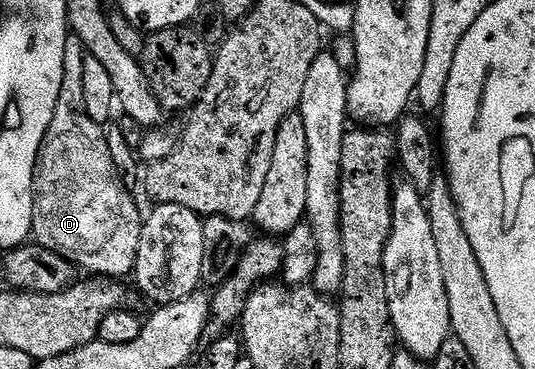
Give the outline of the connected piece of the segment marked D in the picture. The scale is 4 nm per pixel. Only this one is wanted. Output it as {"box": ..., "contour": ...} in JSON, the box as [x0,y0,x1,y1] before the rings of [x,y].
{"box":[33,44,142,279],"contour":[[[80,44],[65,46],[65,74],[59,91],[59,103],[49,124],[41,149],[37,152],[35,180],[33,183],[33,232],[36,244],[47,247],[68,261],[78,270],[90,269],[90,274],[105,279],[125,279],[134,272],[137,264],[137,244],[141,238],[142,214],[137,214],[137,205],[125,190],[122,174],[118,173],[111,159],[106,130],[85,114],[83,99],[83,67],[87,54]]]}

